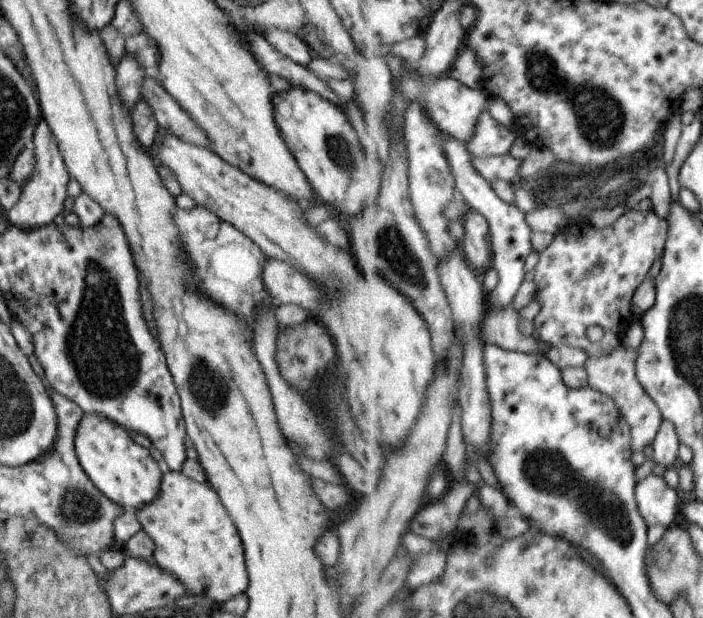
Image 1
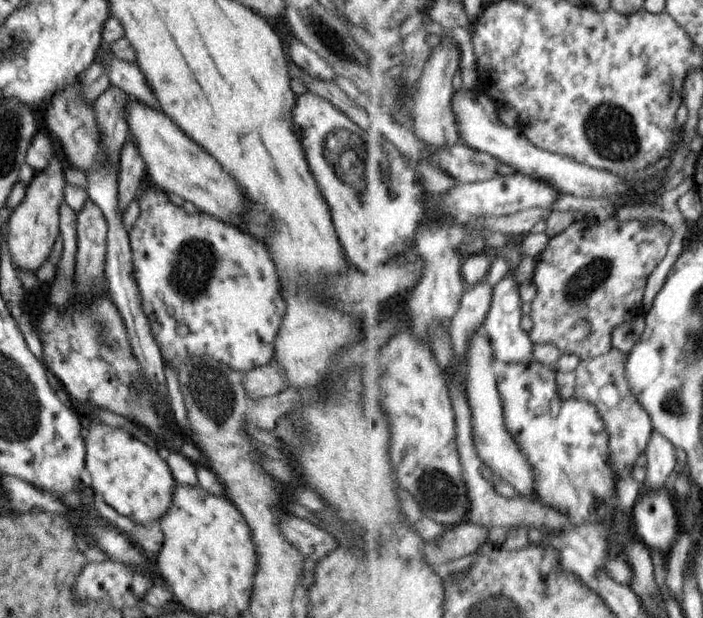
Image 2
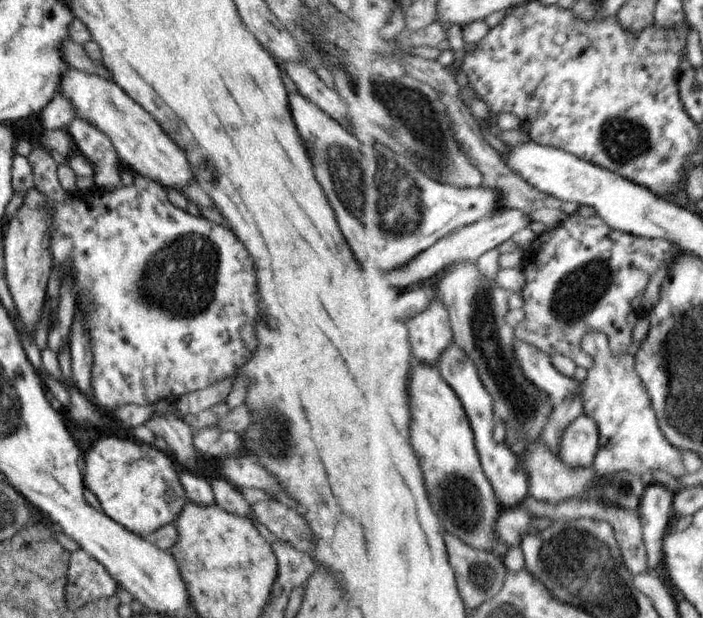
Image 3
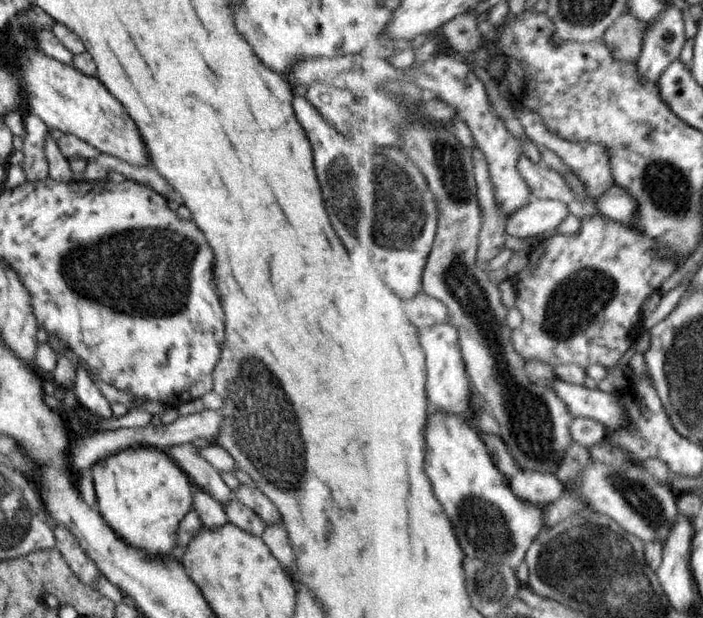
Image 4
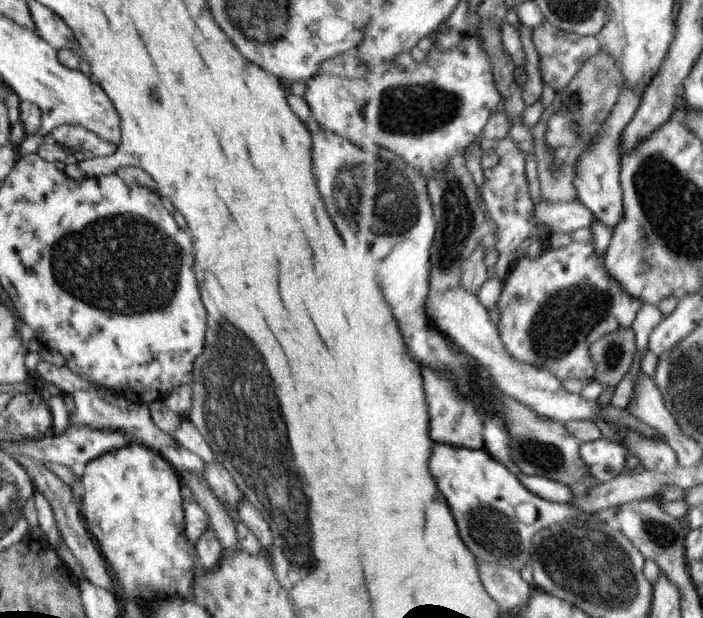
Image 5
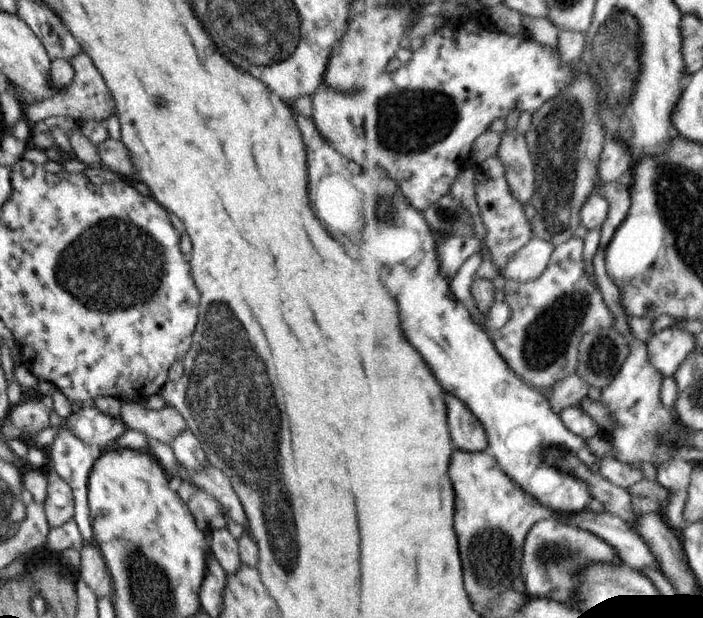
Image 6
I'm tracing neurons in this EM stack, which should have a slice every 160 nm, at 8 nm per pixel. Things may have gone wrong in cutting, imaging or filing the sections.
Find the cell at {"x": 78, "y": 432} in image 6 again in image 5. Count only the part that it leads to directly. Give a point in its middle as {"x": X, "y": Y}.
{"x": 91, "y": 409}

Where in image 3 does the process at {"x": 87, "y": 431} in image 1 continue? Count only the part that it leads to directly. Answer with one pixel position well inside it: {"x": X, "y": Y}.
{"x": 136, "y": 485}

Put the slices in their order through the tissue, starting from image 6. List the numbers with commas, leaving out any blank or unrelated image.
6, 5, 4, 3, 2, 1

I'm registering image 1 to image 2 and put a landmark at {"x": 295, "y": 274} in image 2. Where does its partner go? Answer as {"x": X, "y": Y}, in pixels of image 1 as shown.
{"x": 296, "y": 273}

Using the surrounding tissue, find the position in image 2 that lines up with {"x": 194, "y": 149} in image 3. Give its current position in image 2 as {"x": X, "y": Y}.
{"x": 200, "y": 153}

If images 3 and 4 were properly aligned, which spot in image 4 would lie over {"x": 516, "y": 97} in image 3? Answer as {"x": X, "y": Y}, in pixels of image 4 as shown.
{"x": 513, "y": 87}

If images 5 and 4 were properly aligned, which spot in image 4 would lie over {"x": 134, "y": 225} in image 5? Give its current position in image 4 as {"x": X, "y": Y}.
{"x": 134, "y": 226}

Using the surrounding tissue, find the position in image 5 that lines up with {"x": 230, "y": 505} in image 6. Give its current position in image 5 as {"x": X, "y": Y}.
{"x": 234, "y": 510}

